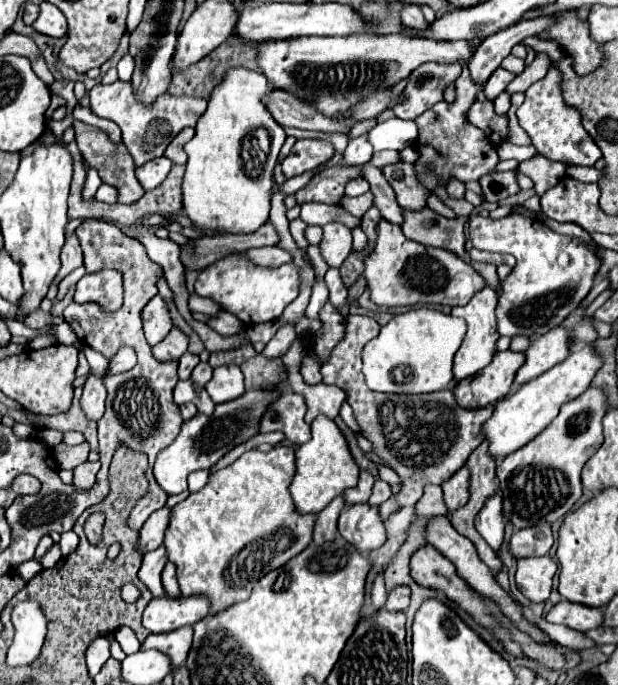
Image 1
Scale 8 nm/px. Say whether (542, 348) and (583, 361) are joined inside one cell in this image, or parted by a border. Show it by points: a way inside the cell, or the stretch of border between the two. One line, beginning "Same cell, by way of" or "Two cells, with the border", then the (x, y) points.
Two cells, with the border (515, 387), (524, 385), (531, 381), (531, 379), (542, 375), (545, 371), (552, 369), (570, 355)

